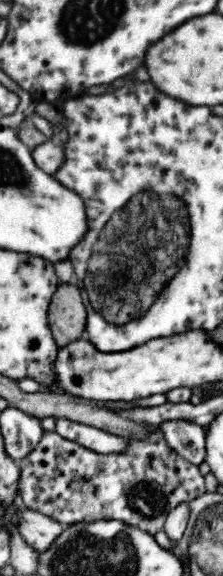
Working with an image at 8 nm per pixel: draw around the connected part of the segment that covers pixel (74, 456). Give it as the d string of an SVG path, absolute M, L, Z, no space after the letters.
M157 429L146 440L131 439L129 447L122 454L98 454L89 448L60 436L55 430L44 430L36 448L19 462L20 495L29 510L40 512L64 526L82 523L116 520L139 528L151 536L163 529L168 514L185 501L192 501L206 493L204 476L197 466L192 466L180 456L164 439L164 433Z

